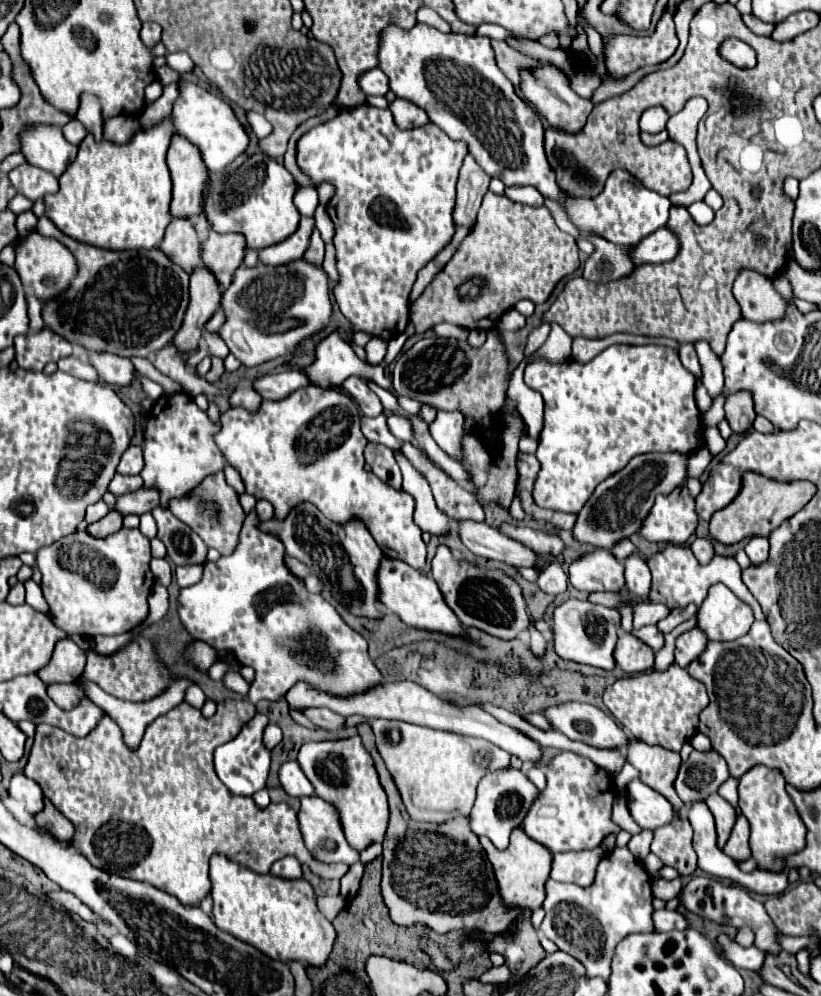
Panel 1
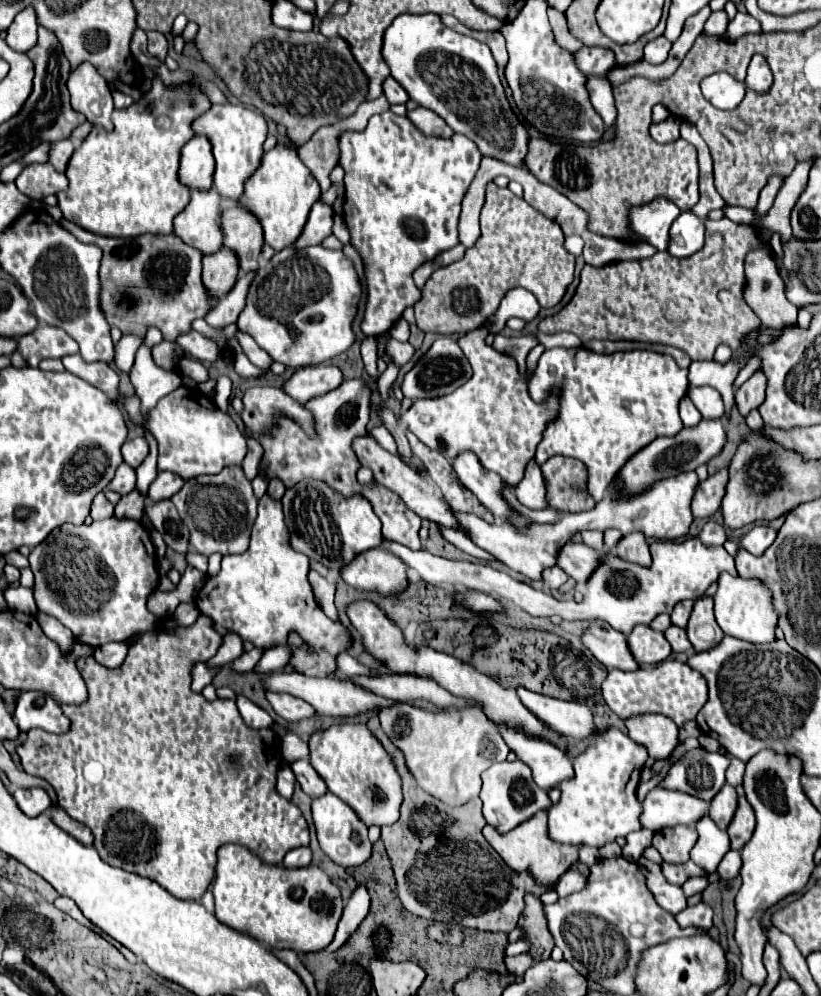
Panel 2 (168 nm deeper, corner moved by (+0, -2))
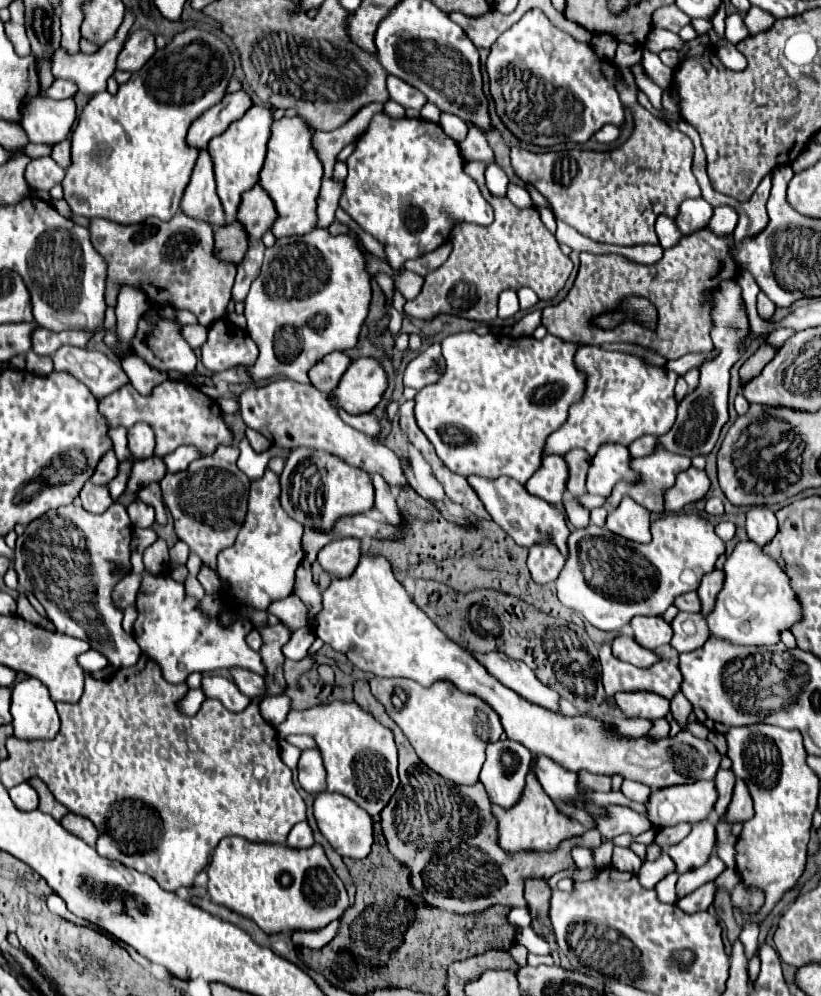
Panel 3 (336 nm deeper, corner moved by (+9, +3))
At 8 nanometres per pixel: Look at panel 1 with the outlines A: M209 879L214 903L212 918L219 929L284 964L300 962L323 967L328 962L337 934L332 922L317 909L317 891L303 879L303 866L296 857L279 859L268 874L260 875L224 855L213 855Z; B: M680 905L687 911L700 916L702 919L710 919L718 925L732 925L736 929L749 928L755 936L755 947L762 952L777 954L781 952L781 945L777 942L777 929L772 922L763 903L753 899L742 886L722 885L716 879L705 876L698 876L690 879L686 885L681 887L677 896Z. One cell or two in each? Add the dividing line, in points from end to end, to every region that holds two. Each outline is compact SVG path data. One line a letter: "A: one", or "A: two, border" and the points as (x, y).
A: two, border (269, 872), (282, 878), (302, 878)
B: one

